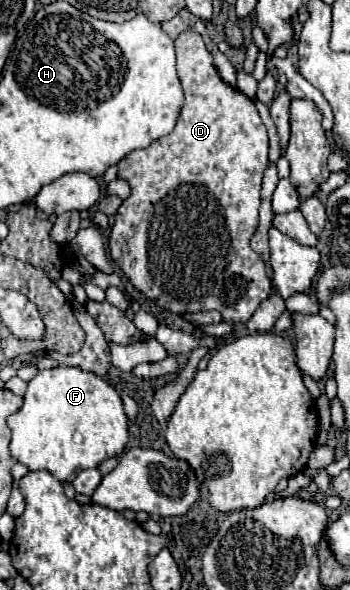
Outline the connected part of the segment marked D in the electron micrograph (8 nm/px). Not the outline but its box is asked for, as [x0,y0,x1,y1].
[109,31,271,323]

